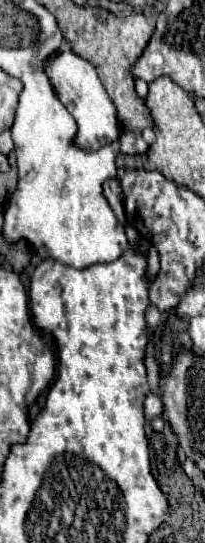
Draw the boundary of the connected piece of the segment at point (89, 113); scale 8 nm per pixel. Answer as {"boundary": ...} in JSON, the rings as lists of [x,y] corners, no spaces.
{"boundary":[[[63,45],[63,51],[59,51],[57,55],[53,55],[51,59],[45,61],[45,71],[47,71],[51,85],[55,87],[55,93],[59,95],[61,103],[67,107],[67,111],[77,121],[79,133],[75,137],[75,143],[81,149],[97,151],[99,147],[119,139],[121,131],[119,131],[117,109],[115,109],[113,101],[109,99],[101,79],[97,77],[97,69],[89,61],[75,55],[69,45]]]}

